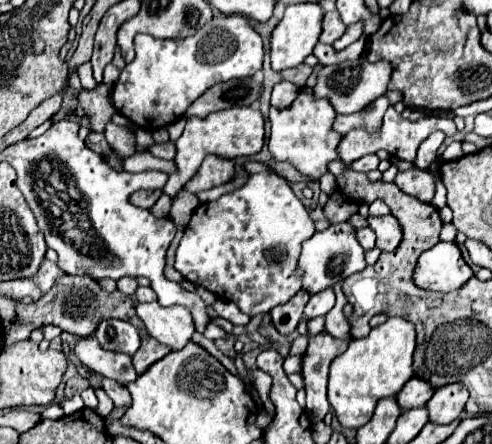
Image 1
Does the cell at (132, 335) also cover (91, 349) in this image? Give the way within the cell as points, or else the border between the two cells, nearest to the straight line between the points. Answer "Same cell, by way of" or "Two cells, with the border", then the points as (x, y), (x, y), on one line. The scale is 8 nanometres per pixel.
Two cells, with the border (94, 335), (105, 350), (120, 352), (132, 357)

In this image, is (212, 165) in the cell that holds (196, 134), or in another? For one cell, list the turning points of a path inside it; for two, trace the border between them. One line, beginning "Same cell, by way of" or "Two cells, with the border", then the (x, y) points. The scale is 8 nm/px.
Two cells, with the border (185, 187), (187, 182), (200, 170), (203, 160), (208, 155), (216, 154), (223, 158), (234, 159)

